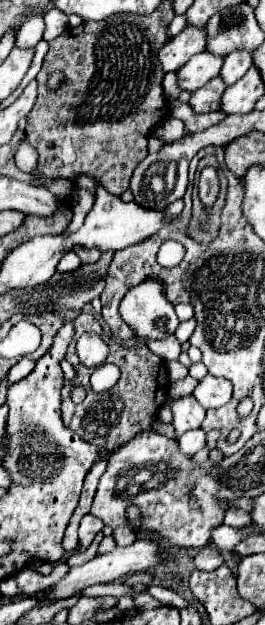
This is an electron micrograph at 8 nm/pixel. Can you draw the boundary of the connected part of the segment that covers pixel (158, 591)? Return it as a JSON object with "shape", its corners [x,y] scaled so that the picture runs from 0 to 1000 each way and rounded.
{"shape":[[[570,938],[558,939],[555,946],[566,949],[566,952],[574,952],[574,955],[596,958],[623,968],[649,971],[660,970],[668,974],[698,973],[709,968],[709,963],[698,958],[634,941],[608,938]]]}

